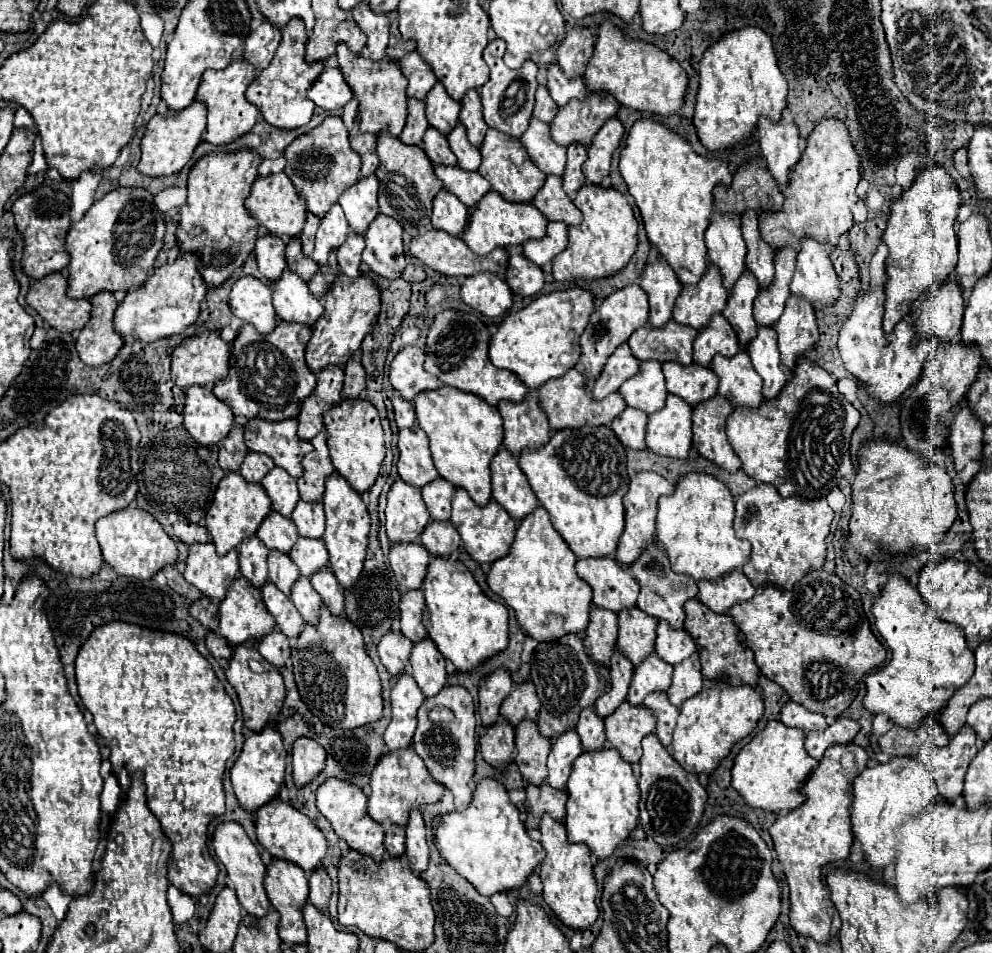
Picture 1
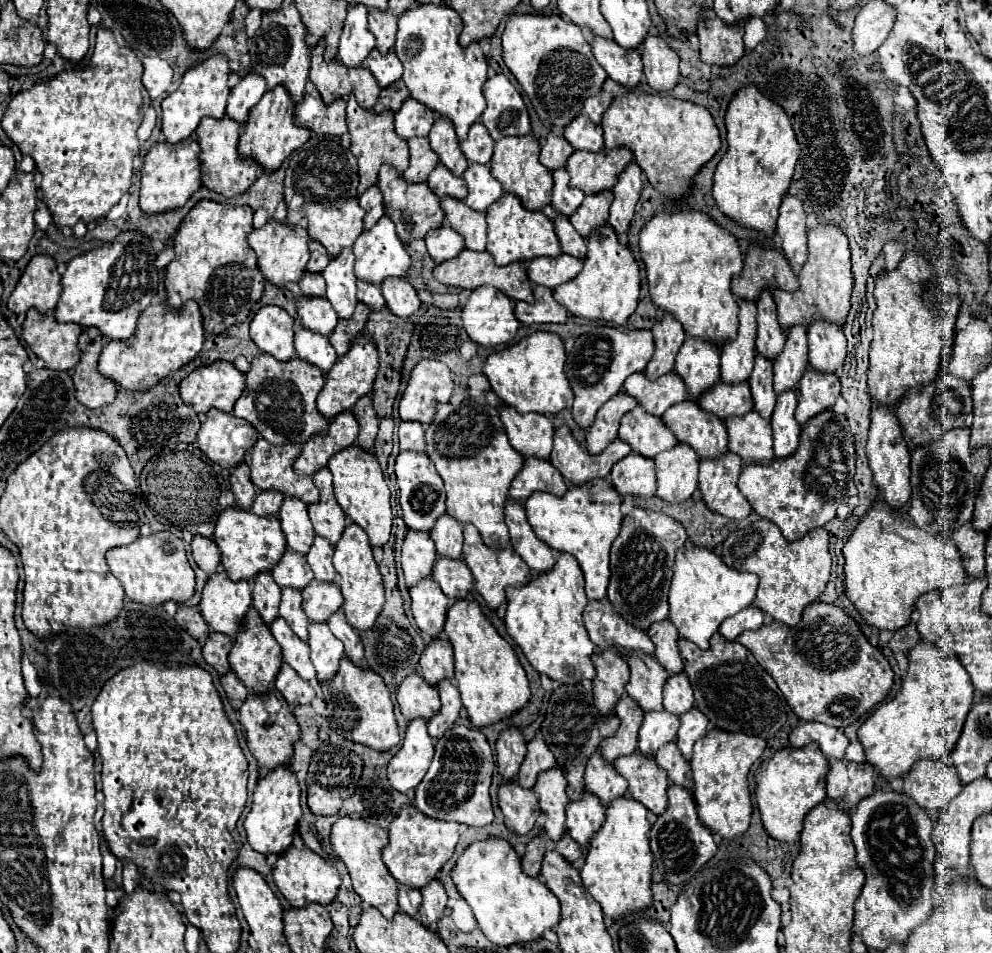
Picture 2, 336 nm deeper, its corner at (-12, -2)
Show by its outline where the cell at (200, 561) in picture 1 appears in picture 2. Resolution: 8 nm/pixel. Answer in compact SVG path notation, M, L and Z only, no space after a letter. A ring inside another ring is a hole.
M214 572L202 590L202 616L214 632L236 638L242 618L252 602L252 590L246 580L230 580L226 572Z

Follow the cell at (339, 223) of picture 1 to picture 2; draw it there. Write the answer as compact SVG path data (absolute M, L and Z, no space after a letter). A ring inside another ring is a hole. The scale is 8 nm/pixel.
M342 250L338 258L332 258L322 272L326 280L326 298L340 318L350 318L356 298L356 276L354 276L354 254L352 250Z

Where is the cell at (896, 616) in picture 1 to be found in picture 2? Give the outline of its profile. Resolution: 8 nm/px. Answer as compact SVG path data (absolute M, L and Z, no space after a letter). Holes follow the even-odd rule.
M920 640L908 650L908 674L896 698L880 704L858 730L866 762L876 766L884 778L892 778L904 776L922 758L948 758L960 738L972 700L974 686L958 656L944 646Z

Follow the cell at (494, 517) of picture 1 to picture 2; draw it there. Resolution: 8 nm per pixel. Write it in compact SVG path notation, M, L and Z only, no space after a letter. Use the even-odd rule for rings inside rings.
M464 524L464 550L462 550L462 560L468 564L468 568L474 574L474 582L476 582L476 590L482 594L482 598L486 600L486 604L490 608L498 608L500 602L504 600L504 590L506 586L524 586L532 572L526 566L526 562L522 562L522 558L518 558L518 554L514 554L512 548L490 548L484 544L478 528L474 524Z

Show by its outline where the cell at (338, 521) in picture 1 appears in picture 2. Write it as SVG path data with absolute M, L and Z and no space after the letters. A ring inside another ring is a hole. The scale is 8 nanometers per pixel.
M348 524L342 538L334 546L334 568L338 572L338 586L344 594L344 614L352 628L368 630L374 626L382 606L384 606L384 586L382 576L378 572L378 564L372 556L372 546L368 542L366 532L358 524Z

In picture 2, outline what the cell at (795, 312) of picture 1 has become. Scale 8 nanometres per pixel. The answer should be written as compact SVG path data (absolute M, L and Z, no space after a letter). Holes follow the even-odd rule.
M810 364L806 374L798 382L798 408L796 420L800 426L826 408L834 406L834 398L840 394L840 378L836 374L818 374Z

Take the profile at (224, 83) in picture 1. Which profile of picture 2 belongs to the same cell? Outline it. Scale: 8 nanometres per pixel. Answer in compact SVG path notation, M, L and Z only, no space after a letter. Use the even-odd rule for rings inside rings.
M202 118L196 130L196 140L200 144L200 160L202 160L202 184L224 194L224 196L236 196L246 192L254 180L258 178L258 166L254 162L242 162L238 158L238 136L240 136L240 126L232 118Z

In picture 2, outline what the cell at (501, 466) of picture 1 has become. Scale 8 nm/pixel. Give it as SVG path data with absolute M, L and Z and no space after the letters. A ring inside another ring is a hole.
M506 500L506 524L510 530L510 542L516 554L534 570L534 572L546 572L554 566L556 556L550 546L546 546L534 532L532 526L526 522L524 506L518 506L518 502Z

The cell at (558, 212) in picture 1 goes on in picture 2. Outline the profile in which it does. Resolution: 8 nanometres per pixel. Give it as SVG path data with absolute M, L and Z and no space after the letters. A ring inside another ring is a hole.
M552 210L550 220L554 222L556 234L560 238L562 252L572 254L572 256L578 256L578 258L584 258L586 256L586 240L574 230L574 226L570 224L570 220L568 218L562 218L562 214L558 214L556 210Z

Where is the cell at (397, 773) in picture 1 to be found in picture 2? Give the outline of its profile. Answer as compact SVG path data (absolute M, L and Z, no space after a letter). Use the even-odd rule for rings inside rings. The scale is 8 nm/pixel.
M406 804L398 812L398 818L394 818L394 822L390 822L388 844L382 848L382 858L384 858L384 864L388 866L390 874L398 882L414 886L414 888L422 888L430 880L436 878L438 870L454 854L458 836L460 836L460 824L426 818L426 814L422 814L414 804Z

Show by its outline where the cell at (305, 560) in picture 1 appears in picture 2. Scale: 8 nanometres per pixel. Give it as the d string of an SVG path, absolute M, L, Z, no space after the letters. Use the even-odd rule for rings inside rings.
M316 578L302 590L302 608L314 622L326 622L330 614L342 608L342 592L334 582L318 582Z

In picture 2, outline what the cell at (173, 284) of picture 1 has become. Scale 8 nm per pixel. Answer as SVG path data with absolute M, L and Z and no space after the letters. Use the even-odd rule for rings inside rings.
M194 300L184 302L182 308L172 308L164 302L152 304L140 314L132 338L126 338L122 342L108 342L104 346L98 370L122 388L146 390L152 388L158 380L166 378L170 372L190 362L190 358L194 358L202 350L202 342L202 314Z

